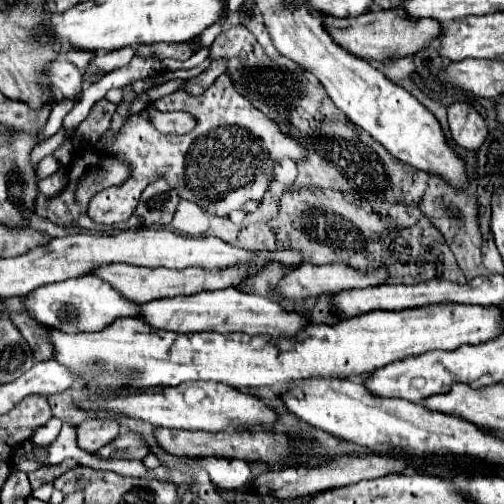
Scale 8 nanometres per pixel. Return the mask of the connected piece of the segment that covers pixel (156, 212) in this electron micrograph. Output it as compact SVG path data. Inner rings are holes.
M160 177L158 181L150 183L142 197L140 205L136 207L134 215L126 223L116 223L112 229L142 229L142 227L162 227L168 225L174 217L176 205L180 197L176 189L170 189L168 181Z

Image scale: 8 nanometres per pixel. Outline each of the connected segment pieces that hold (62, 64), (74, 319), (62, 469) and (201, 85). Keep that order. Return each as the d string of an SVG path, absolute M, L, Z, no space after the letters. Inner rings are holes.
M56 59L48 65L48 79L52 83L52 87L66 99L70 101L78 101L82 95L82 87L84 87L84 79L82 73L78 71L76 65L72 65L66 59Z
M94 275L44 285L26 295L24 307L42 325L62 329L64 333L94 333L118 317L140 317L140 309L134 301L122 297L122 293L112 289L110 283Z
M66 459L66 461L62 461L60 465L44 465L44 467L36 469L36 471L32 471L32 473L28 473L30 485L32 485L32 489L38 489L38 487L44 485L44 483L52 483L58 475L70 471L70 469L76 467L76 465L78 465L78 463L72 461L72 459Z
M220 59L220 61L214 61L210 63L210 67L206 71L202 71L198 77L192 77L184 83L184 91L198 97L202 95L222 73L226 73L226 61Z

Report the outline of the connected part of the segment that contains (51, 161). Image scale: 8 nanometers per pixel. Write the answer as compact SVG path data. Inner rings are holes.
M48 155L48 157L44 157L44 159L38 163L38 169L36 169L36 171L38 171L38 177L44 179L44 177L56 173L58 169L62 169L62 165L58 163L58 159L56 159L54 155Z

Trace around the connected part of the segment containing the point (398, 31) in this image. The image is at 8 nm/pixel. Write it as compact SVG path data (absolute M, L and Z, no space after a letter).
M388 9L378 13L366 13L360 17L350 19L334 19L334 17L322 17L324 27L332 35L332 39L344 47L346 51L362 57L364 61L376 65L384 59L398 59L406 55L414 55L416 51L430 45L430 41L438 39L440 23L434 19L412 19L406 17L402 9Z

